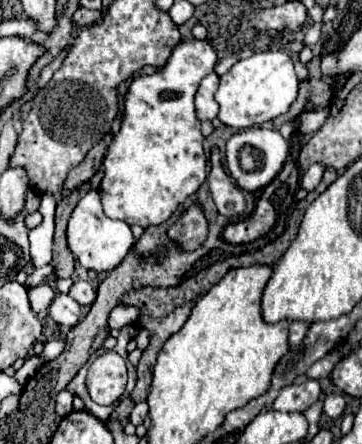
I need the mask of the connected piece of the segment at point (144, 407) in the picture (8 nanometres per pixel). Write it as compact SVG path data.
M139 402L139 404L135 404L129 420L131 420L135 426L139 426L139 424L147 418L147 414L149 414L149 404L147 404L147 402Z

